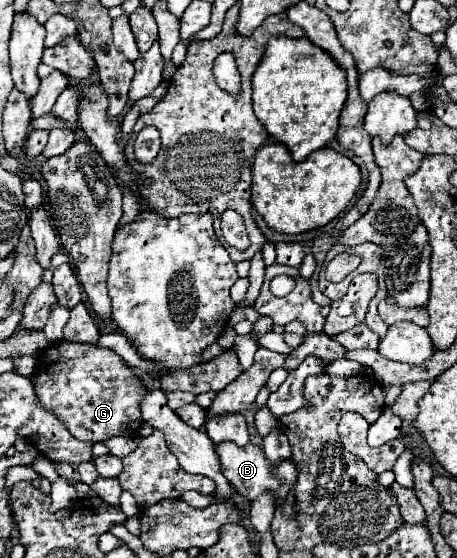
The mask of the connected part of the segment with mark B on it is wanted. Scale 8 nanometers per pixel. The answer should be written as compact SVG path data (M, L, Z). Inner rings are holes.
M221 442L221 444L215 444L215 450L217 450L217 456L221 458L221 470L223 470L225 478L227 478L227 482L233 486L233 490L237 490L249 502L253 502L259 494L271 490L271 492L275 492L279 496L279 504L283 504L289 490L293 488L293 484L297 480L297 468L295 468L295 464L291 460L281 462L275 468L275 474L273 474L271 466L269 466L269 460L265 458L263 450L253 446L253 444L239 448L235 442ZM281 480L285 484L281 484Z

